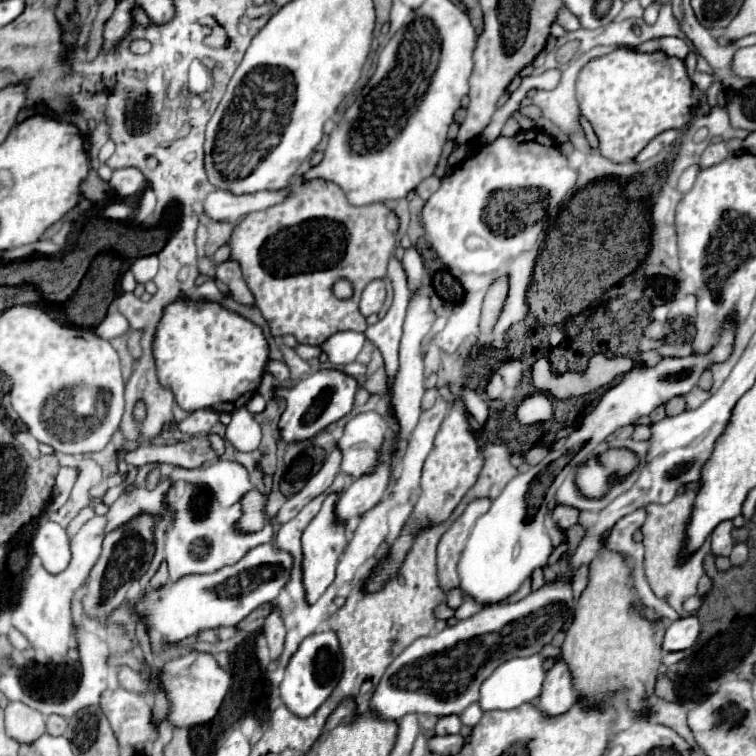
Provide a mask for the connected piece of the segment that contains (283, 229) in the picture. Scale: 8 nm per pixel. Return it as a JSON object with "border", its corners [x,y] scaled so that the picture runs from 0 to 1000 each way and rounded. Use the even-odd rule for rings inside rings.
{"border":[[[394,231],[373,269],[349,279],[328,282],[310,300],[302,343],[317,348],[323,372],[333,382],[341,409],[347,411],[362,446],[389,443],[394,454],[426,456],[447,438],[481,438],[487,433],[474,409],[474,398],[489,372],[511,366],[511,351],[524,327],[524,308],[526,287],[505,269],[468,274],[460,269],[455,253],[444,242],[429,237],[405,239],[399,231]],[[447,369],[460,369],[468,374],[468,390],[458,398],[444,396],[439,388],[439,377]]]}

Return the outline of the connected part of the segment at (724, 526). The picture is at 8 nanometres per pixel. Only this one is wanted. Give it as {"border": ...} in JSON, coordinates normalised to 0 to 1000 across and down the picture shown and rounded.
{"border":[[[958,689],[944,700],[944,705],[939,710],[942,731],[966,731],[968,729],[968,724],[971,724],[971,716],[968,716],[968,708],[966,708],[968,697],[971,697],[968,689]]]}

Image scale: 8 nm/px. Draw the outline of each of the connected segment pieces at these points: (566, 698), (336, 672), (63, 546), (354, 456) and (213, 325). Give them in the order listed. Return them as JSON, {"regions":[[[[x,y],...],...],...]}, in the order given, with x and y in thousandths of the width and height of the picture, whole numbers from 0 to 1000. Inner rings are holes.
{"regions":[[[[738,874],[722,890],[712,938],[722,948],[735,948],[735,946],[749,943],[759,933],[759,925],[762,925],[762,917],[757,911],[757,893],[754,893],[751,882],[743,874]]],[[[426,835],[426,837],[410,840],[399,848],[397,858],[392,861],[392,866],[384,872],[378,882],[378,893],[370,906],[373,927],[394,948],[410,948],[434,925],[450,893],[452,893],[452,864],[450,864],[450,851],[444,845],[444,837]]],[[[56,689],[50,694],[45,716],[42,716],[42,726],[53,737],[63,758],[85,755],[95,737],[90,705],[85,697],[79,697],[71,689]]],[[[495,544],[468,549],[452,570],[444,591],[452,599],[450,620],[468,631],[476,631],[497,618],[497,604],[503,602],[503,589],[513,573],[513,560],[505,549]]],[[[233,398],[220,406],[217,419],[209,430],[204,448],[204,472],[212,507],[230,517],[233,533],[243,544],[254,546],[262,541],[283,541],[288,546],[310,546],[312,541],[323,538],[341,515],[347,491],[354,480],[354,454],[344,433],[312,414],[299,411],[294,403]]]]}

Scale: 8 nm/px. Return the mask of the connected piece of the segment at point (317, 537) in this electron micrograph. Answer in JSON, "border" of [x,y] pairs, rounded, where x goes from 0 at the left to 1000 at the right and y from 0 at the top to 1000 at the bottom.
{"border":[[[434,652],[426,665],[426,673],[410,689],[410,694],[405,697],[405,702],[399,708],[399,729],[402,729],[402,747],[399,750],[402,750],[402,776],[405,776],[407,798],[415,798],[434,779],[434,774],[442,769],[447,737],[460,718],[458,716],[458,694],[450,692],[444,684],[444,663],[447,663],[447,652]]]}

